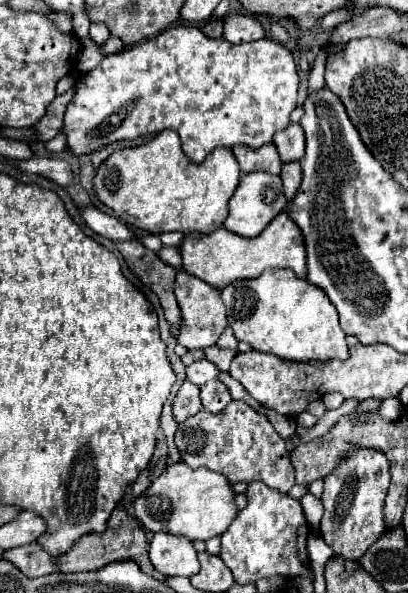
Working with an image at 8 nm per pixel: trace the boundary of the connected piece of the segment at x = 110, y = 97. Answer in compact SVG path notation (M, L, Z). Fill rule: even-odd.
M176 26L176 28L170 28L170 30L150 38L146 42L140 42L132 50L124 50L124 52L118 52L118 54L108 54L100 66L96 66L92 72L88 72L86 82L76 88L76 94L74 94L72 102L66 108L68 148L74 154L88 154L88 152L94 152L94 150L98 150L98 148L102 148L102 146L106 146L110 142L116 142L116 140L134 140L138 136L170 128L170 130L180 134L184 154L192 162L202 162L218 146L232 148L236 144L242 144L242 146L248 146L248 148L260 148L260 146L272 142L274 134L278 130L284 130L290 124L288 118L290 118L290 112L296 108L296 96L298 96L296 62L294 62L292 52L288 48L284 48L282 44L278 44L278 42L274 42L270 38L264 38L262 42L248 42L248 44L242 44L242 46L230 46L230 42L226 42L224 38L206 38L206 34L202 34L202 30L196 28L196 26Z

